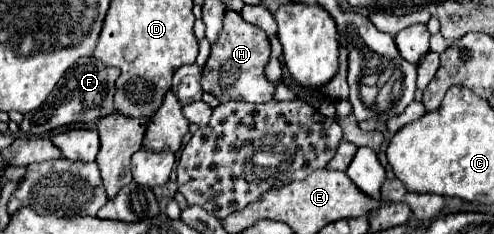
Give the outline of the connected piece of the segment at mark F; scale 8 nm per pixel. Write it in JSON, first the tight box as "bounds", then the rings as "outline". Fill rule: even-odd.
{"bounds":[19,57,119,137],"outline":[[[81,57],[57,83],[57,89],[49,95],[49,99],[35,111],[23,117],[19,125],[23,133],[33,133],[35,137],[49,133],[57,127],[65,127],[71,123],[95,123],[101,117],[113,113],[113,95],[115,95],[115,81],[119,77],[119,69],[105,67],[95,57]]]}

